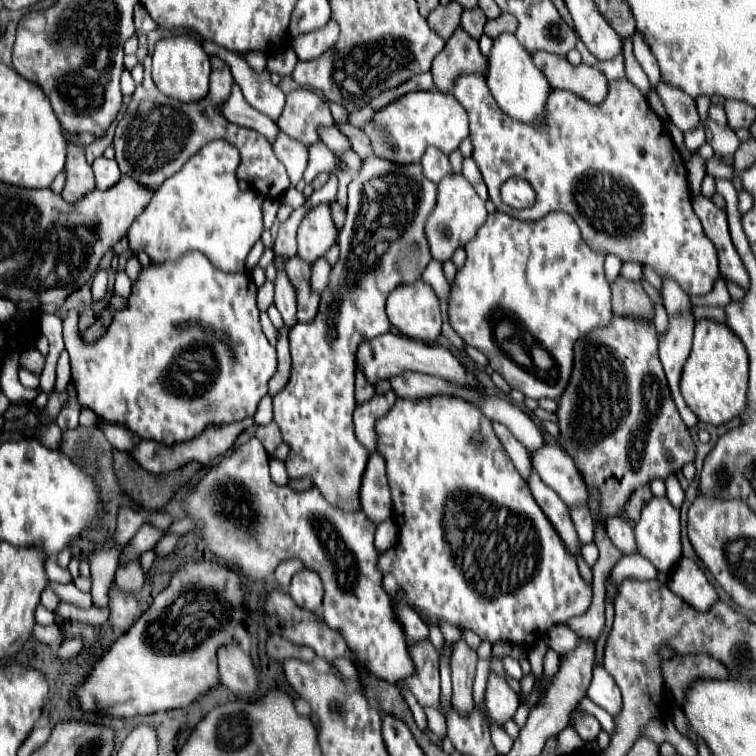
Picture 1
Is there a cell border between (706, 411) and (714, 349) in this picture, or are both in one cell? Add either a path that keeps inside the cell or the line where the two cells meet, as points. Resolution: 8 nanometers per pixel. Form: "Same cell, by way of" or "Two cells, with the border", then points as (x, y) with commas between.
Same cell, by way of (710, 380)

